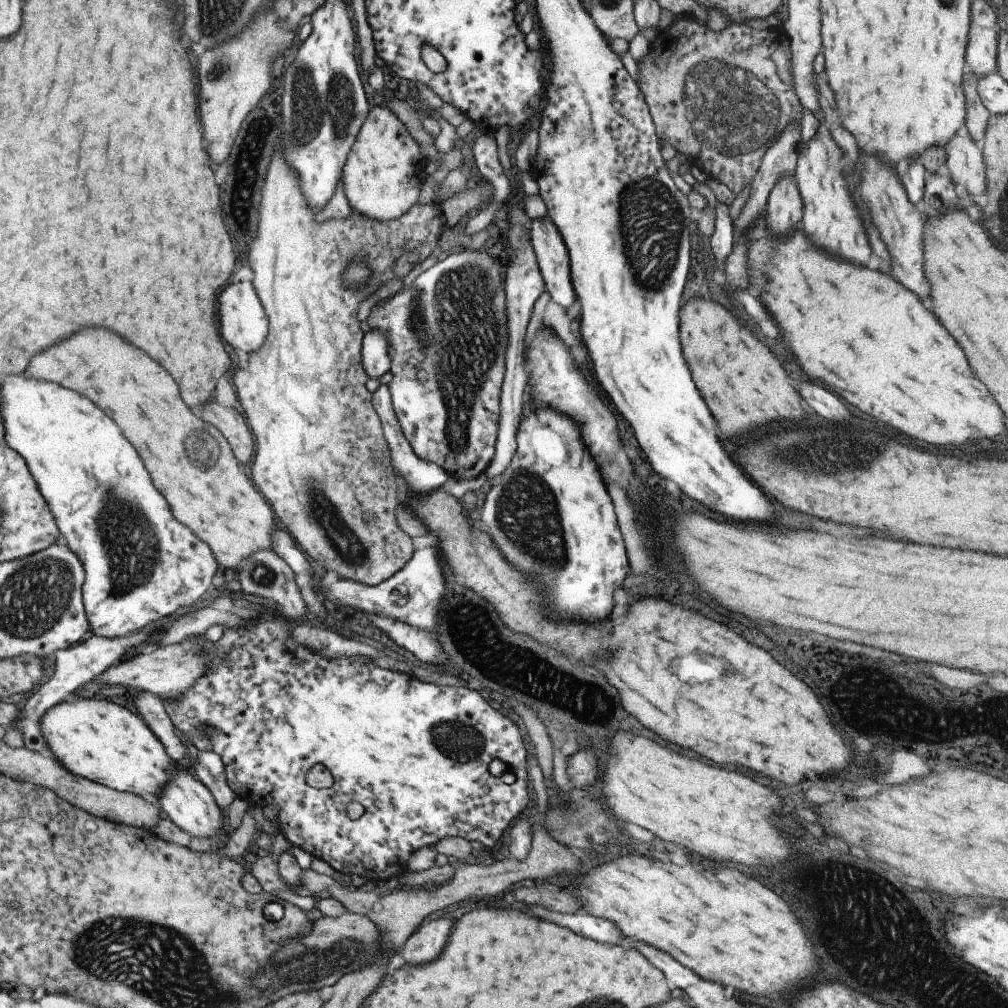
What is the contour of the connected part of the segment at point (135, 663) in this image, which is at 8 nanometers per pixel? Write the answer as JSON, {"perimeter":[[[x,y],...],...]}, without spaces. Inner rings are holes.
{"perimeter":[[[185,637],[175,644],[169,644],[165,648],[148,649],[139,652],[135,658],[127,662],[119,662],[119,666],[113,666],[111,670],[101,674],[103,682],[109,684],[121,684],[129,688],[139,688],[155,694],[161,700],[179,700],[183,690],[193,686],[193,682],[207,670],[209,658],[207,652],[195,644],[195,638]]]}

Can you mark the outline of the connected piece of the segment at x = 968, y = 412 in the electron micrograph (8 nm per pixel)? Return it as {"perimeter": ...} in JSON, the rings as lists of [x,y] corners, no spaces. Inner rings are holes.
{"perimeter":[[[759,220],[759,224],[755,224],[753,228],[749,228],[749,268],[753,268],[753,280],[751,280],[751,284],[759,288],[763,306],[769,310],[769,314],[777,322],[785,344],[797,356],[797,360],[799,360],[801,368],[805,370],[805,374],[809,378],[821,382],[827,390],[835,392],[837,396],[841,396],[851,406],[859,408],[863,414],[867,414],[867,416],[875,418],[875,420],[887,424],[889,428],[897,430],[899,434],[905,434],[907,438],[911,438],[915,442],[931,444],[935,448],[971,446],[971,444],[979,444],[981,440],[995,440],[995,438],[999,438],[1005,432],[1001,408],[989,396],[987,388],[973,376],[973,372],[971,372],[971,368],[969,368],[969,364],[967,364],[961,348],[945,332],[945,328],[933,318],[933,314],[923,308],[923,304],[915,298],[915,294],[911,294],[909,290],[905,290],[903,286],[899,286],[887,274],[877,274],[877,272],[871,272],[867,268],[859,268],[859,266],[853,268],[853,264],[845,264],[845,262],[839,262],[839,260],[829,260],[823,252],[817,252],[815,248],[811,248],[799,232],[795,232],[793,236],[789,236],[785,240],[769,240],[769,236],[767,236],[767,232],[763,228],[763,220]]]}

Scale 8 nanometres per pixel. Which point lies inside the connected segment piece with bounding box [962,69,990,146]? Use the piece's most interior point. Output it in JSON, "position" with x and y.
{"position":[976,115]}

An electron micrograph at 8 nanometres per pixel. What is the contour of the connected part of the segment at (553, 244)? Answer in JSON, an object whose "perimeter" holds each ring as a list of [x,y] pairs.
{"perimeter":[[[543,218],[543,220],[533,220],[529,234],[533,236],[531,246],[551,300],[563,308],[573,306],[575,292],[569,282],[567,250],[557,230],[549,220]]]}

